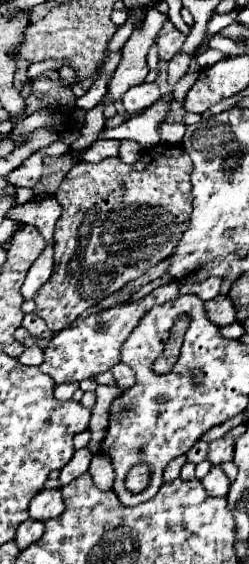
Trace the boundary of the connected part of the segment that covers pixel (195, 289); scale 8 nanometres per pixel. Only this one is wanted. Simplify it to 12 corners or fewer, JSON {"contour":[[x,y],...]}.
{"contour":[[220,277],[168,283],[138,301],[90,313],[44,349],[56,383],[120,363],[124,339],[152,307],[182,295],[208,301]]}

